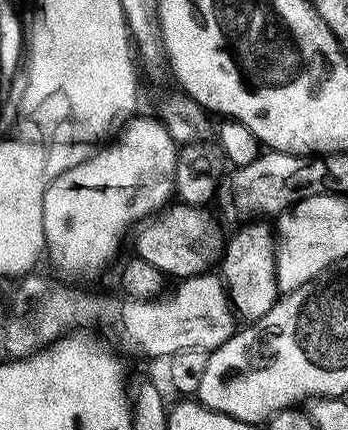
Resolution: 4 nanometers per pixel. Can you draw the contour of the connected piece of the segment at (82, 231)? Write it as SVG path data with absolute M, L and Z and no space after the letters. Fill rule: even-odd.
M130 117L124 123L126 126L122 128L121 135L110 146L102 145L98 154L97 151L90 153L89 157L75 164L75 168L51 180L43 196L44 253L47 255L47 262L49 258L54 272L61 280L97 278L118 257L121 241L124 240L129 226L135 225L140 218L148 219L156 215L170 201L168 198L174 197L179 146L173 142L167 128L156 117L137 117Z

